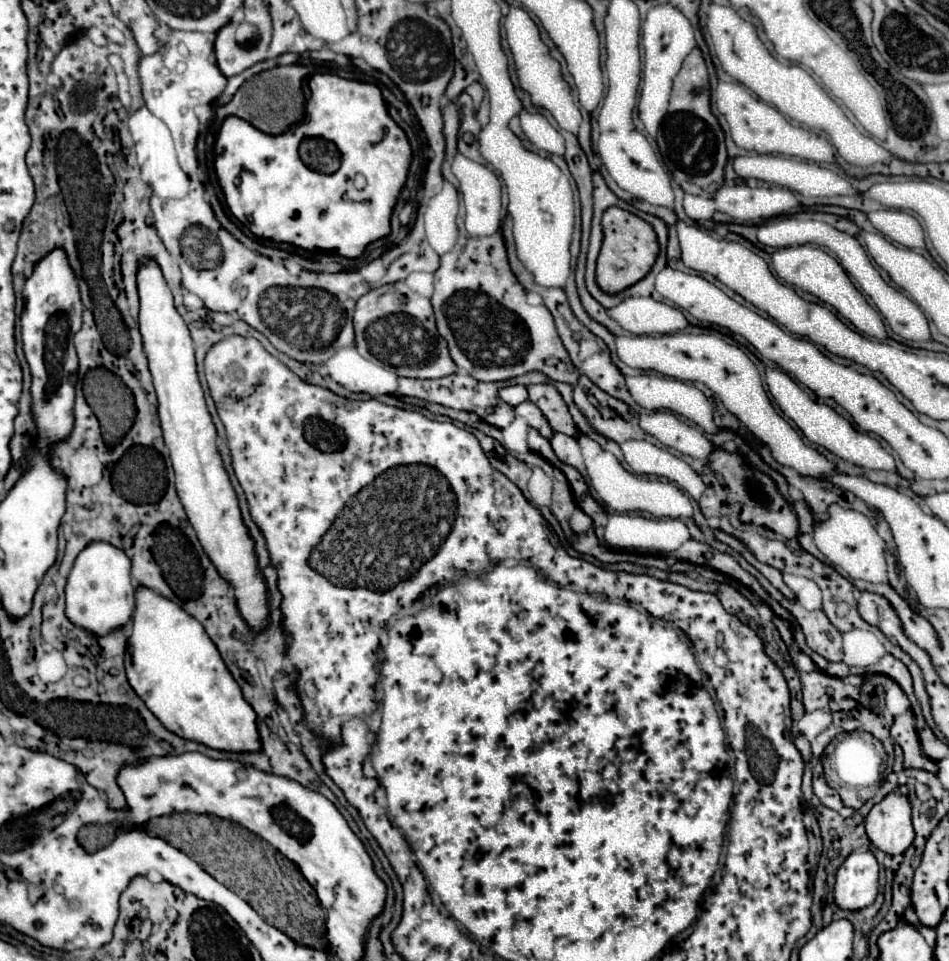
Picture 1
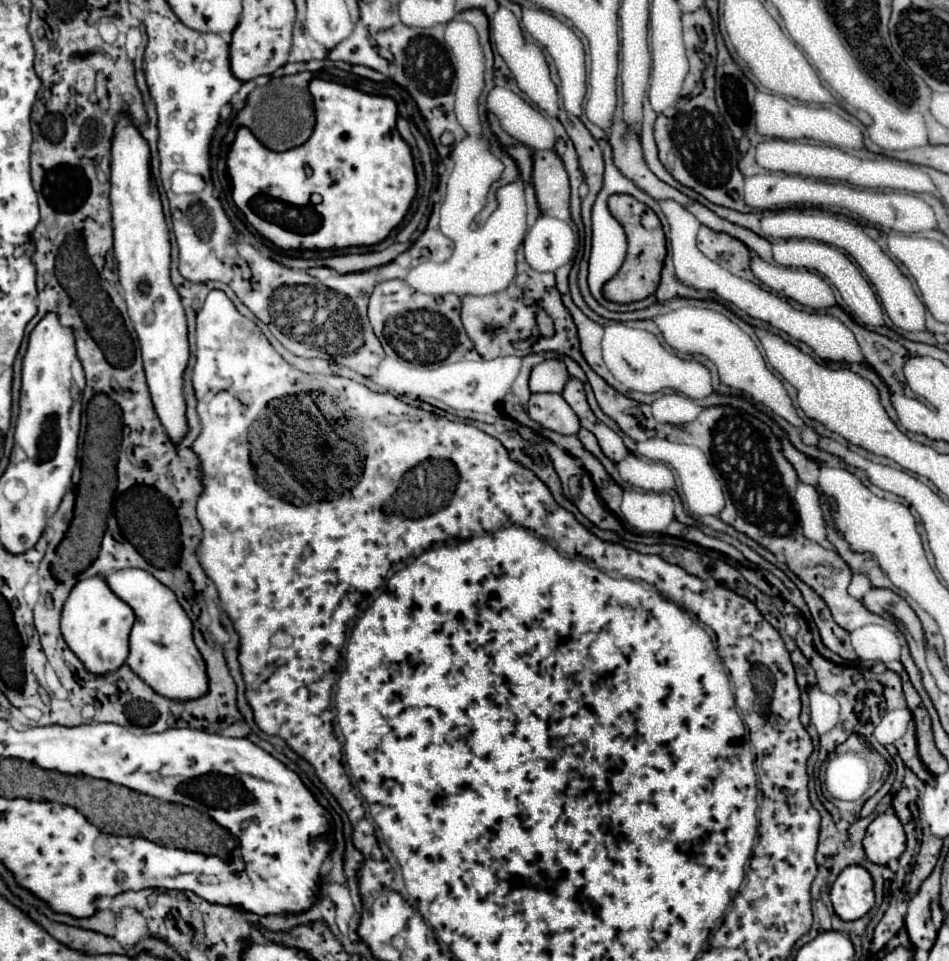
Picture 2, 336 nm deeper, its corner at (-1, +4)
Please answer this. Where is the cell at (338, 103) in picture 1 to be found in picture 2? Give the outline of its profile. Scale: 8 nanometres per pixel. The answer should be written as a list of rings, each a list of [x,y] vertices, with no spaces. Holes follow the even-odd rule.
[[[316,77],[310,81],[310,93],[314,97],[318,121],[304,145],[276,153],[258,143],[248,127],[238,129],[226,159],[232,199],[246,221],[280,249],[344,249],[376,245],[400,225],[416,195],[412,153],[396,129],[396,103],[390,97],[368,95]],[[314,193],[322,195],[322,203],[312,207],[310,197]]]

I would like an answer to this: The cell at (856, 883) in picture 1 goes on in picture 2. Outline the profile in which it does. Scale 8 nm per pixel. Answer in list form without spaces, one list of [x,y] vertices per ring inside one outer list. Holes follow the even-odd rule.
[[[862,865],[846,867],[832,885],[830,899],[834,911],[844,921],[860,919],[874,905],[874,881]]]

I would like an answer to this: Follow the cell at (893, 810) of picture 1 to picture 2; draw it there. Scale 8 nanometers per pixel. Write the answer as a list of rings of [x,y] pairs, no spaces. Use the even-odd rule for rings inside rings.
[[[886,811],[868,825],[864,849],[866,857],[878,865],[886,865],[890,859],[898,859],[902,855],[906,849],[906,833],[896,813]]]

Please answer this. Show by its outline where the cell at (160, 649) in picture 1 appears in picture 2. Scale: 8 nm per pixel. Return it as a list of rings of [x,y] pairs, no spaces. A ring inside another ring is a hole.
[[[144,569],[114,571],[106,577],[106,583],[136,613],[136,623],[130,633],[130,655],[126,659],[130,669],[166,699],[194,701],[208,695],[206,661],[194,645],[192,621],[176,595]]]

